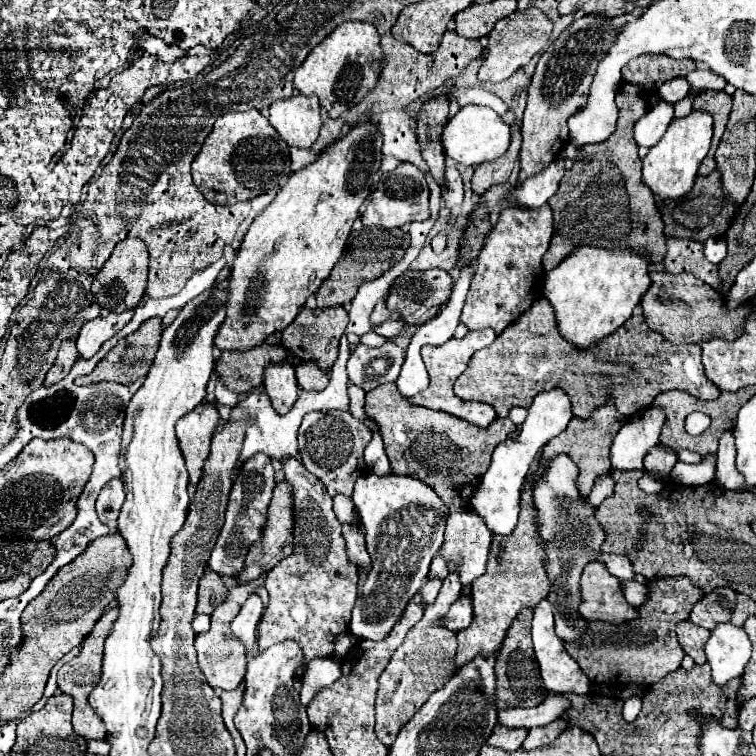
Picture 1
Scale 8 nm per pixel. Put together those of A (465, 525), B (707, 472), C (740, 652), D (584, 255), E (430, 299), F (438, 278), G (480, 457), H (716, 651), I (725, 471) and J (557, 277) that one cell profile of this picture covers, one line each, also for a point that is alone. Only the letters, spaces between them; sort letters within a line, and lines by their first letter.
A
B
C H
D J
E F
G
I

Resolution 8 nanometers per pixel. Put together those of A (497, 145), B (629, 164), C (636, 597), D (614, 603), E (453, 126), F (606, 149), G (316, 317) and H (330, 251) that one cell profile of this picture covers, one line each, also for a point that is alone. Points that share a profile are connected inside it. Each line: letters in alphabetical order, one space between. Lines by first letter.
A E
B F
C
D
G
H

